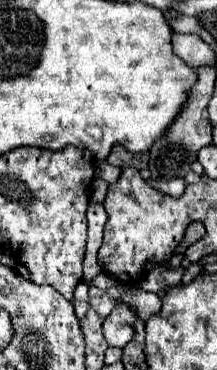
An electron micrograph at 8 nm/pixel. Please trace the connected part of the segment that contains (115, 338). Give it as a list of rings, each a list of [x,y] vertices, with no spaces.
[[[118,302],[116,308],[106,316],[102,326],[106,344],[114,348],[124,348],[134,336],[134,328],[132,328],[134,320],[136,320],[134,310],[128,308],[124,302]]]

